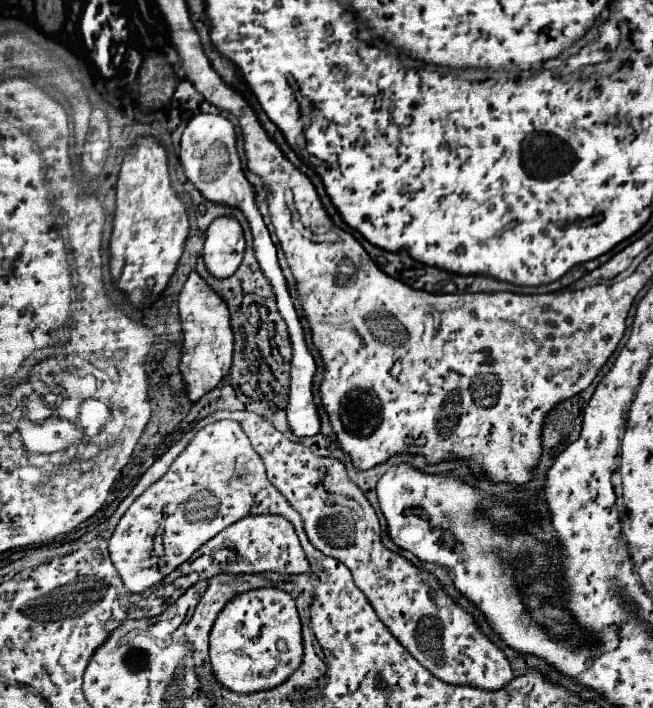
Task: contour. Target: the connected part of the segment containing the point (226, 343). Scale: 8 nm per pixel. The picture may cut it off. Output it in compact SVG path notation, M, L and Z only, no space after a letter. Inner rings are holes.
M191 272L179 294L179 316L183 330L179 370L187 386L189 400L197 402L203 394L213 390L229 374L233 356L233 332L229 324L229 310L223 298L215 294L197 272Z

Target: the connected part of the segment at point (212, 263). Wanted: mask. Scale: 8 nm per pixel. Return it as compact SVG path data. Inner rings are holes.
M217 218L207 230L207 240L203 248L205 268L219 280L235 274L243 260L245 238L239 222L235 218Z

